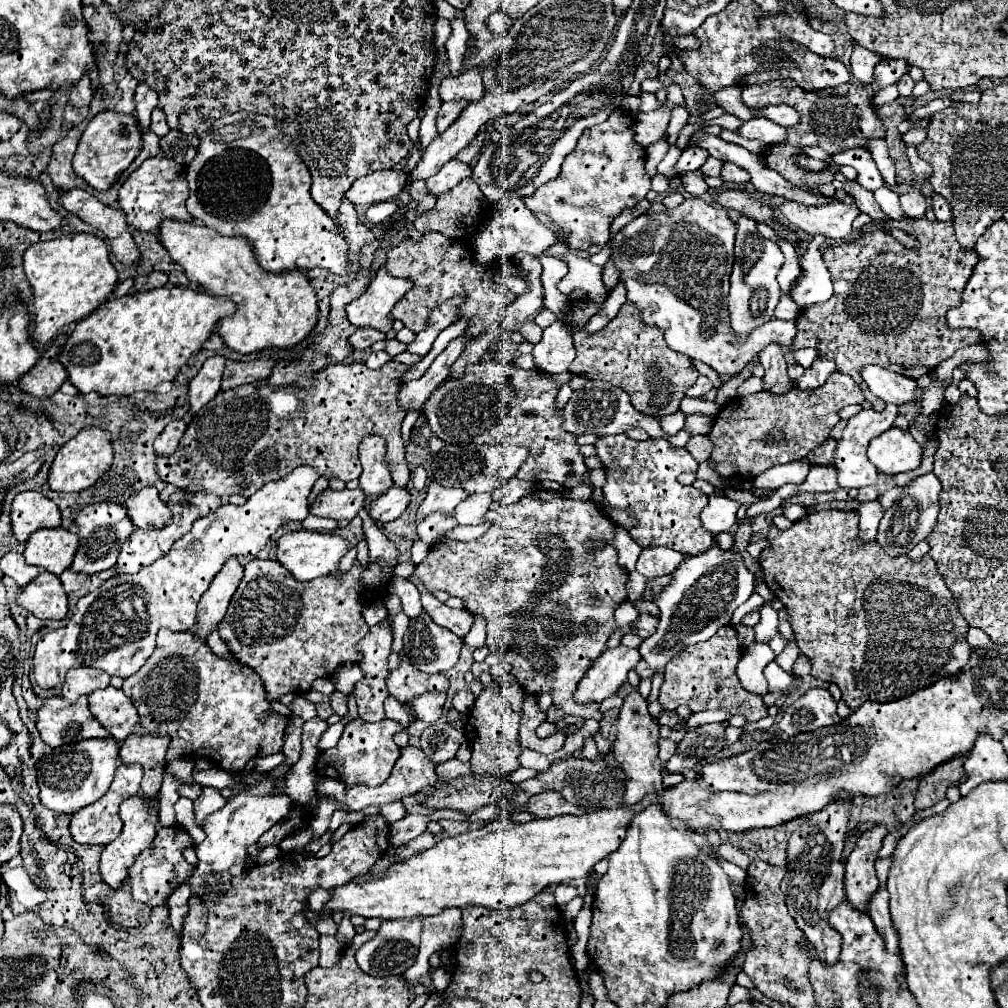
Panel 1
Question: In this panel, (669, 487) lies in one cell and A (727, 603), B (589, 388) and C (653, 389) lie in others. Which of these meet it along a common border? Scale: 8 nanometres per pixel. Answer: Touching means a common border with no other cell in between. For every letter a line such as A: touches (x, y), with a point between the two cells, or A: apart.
A: touches (701, 550)
B: touches (667, 441)
C: apart

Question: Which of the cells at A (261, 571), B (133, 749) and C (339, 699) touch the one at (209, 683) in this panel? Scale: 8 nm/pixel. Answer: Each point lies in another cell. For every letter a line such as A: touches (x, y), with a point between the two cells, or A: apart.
A: touches (258, 676)
B: touches (161, 735)
C: apart

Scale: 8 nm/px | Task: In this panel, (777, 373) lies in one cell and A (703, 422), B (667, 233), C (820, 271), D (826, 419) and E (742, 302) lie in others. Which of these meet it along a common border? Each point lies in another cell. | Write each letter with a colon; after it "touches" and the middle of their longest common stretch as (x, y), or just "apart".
A: apart
B: touches (768, 343)
C: apart
D: touches (777, 392)
E: apart

